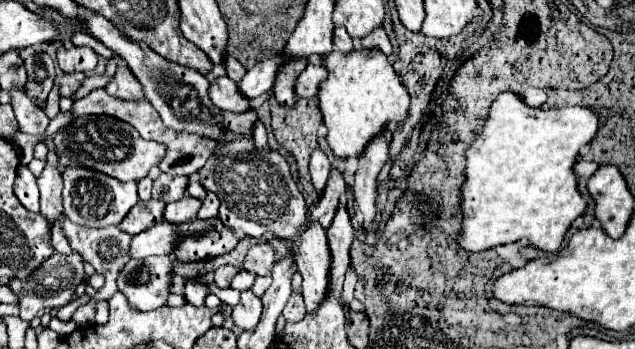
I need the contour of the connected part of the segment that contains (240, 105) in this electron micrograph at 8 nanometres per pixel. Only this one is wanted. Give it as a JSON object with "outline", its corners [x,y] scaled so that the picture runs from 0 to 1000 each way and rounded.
{"outline":[[[345,221],[342,232],[335,232],[329,272],[332,272],[332,289],[351,318],[383,324],[395,307],[395,284],[383,284],[383,272],[376,272],[373,238],[364,232],[361,221]]]}

